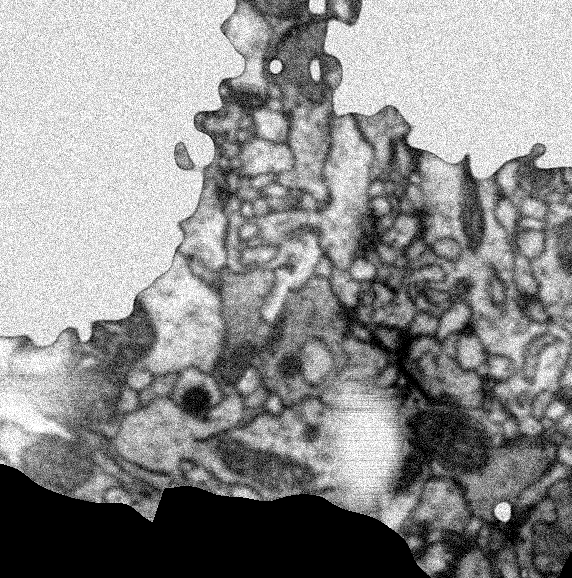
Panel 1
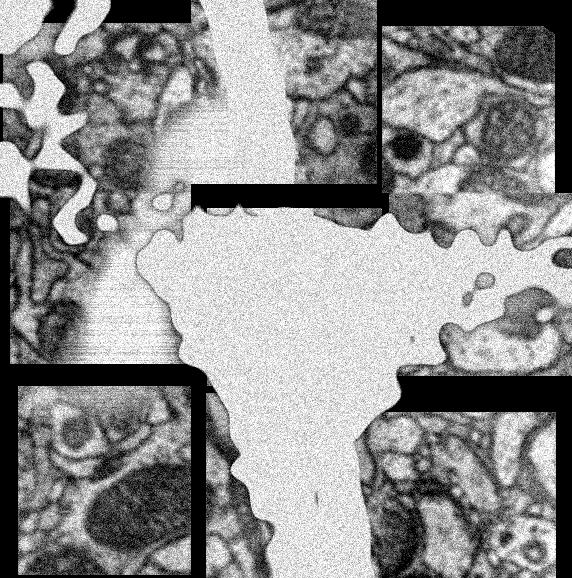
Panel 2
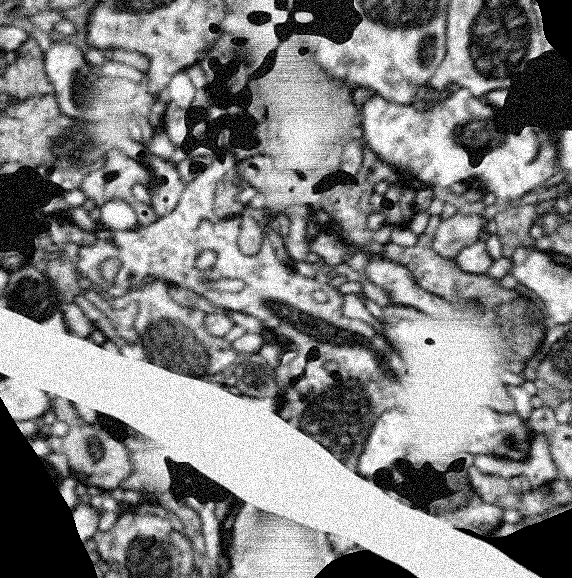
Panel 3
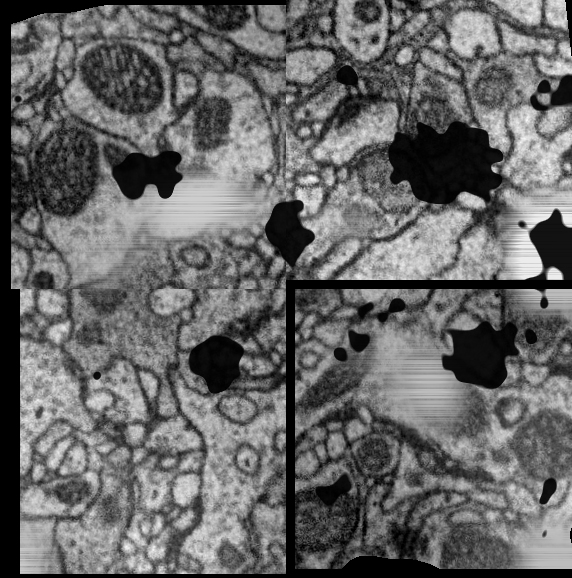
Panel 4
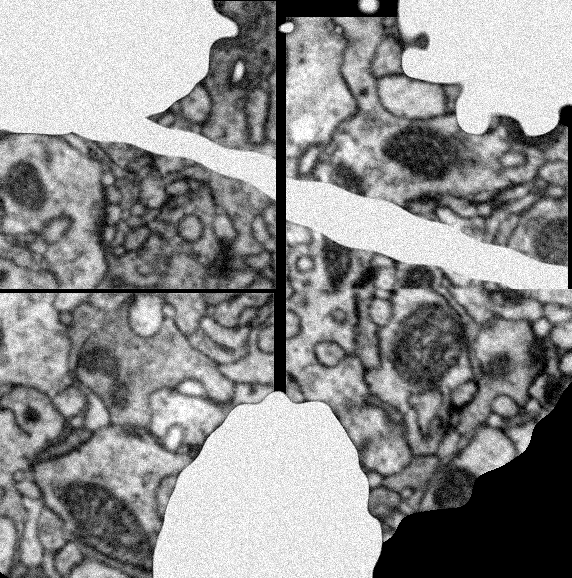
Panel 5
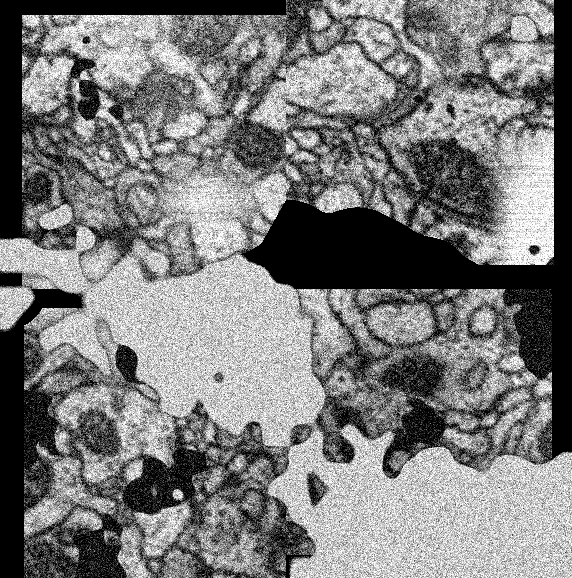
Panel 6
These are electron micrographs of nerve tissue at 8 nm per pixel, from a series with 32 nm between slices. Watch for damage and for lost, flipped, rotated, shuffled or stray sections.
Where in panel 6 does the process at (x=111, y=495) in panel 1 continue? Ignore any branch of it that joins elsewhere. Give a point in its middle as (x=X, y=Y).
(x=309, y=139)

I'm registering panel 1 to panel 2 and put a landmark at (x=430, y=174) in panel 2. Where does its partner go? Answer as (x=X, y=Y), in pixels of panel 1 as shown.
(x=177, y=368)

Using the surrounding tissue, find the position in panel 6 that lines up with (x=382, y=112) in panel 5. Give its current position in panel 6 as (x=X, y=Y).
(x=376, y=341)

